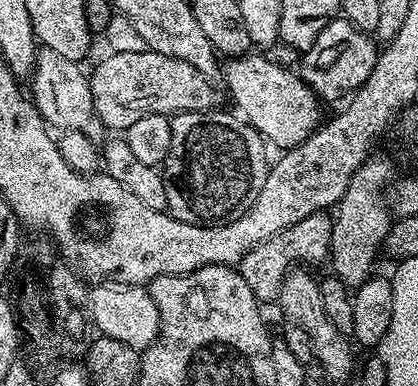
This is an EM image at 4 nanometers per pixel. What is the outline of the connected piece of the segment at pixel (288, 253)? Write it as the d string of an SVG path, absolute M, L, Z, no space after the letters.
M320 213L305 217L297 225L269 237L264 243L258 243L245 257L237 264L239 276L253 289L255 298L260 304L267 305L267 302L278 300L281 293L281 285L285 281L288 271L296 265L311 265L307 263L319 263L328 258L331 250L331 225L333 219L330 214Z

